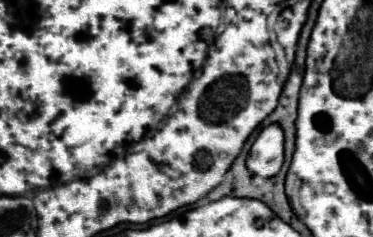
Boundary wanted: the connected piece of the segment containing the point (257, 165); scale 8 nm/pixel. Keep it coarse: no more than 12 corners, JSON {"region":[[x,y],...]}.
{"region":[[278,124],[262,128],[252,142],[246,168],[262,178],[284,162]]}

